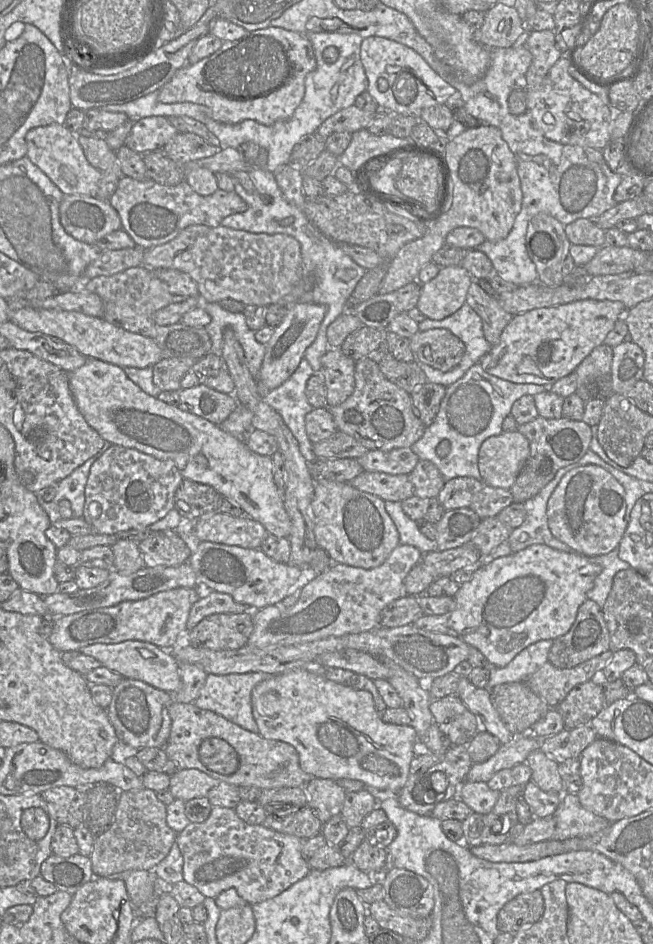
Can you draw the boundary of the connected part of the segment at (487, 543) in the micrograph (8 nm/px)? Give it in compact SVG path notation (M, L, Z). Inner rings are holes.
M488 517L481 520L471 542L481 557L488 557L501 543L507 541L513 529L501 522L497 517Z

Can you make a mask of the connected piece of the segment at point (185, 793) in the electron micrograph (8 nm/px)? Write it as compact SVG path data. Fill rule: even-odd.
M178 769L170 778L168 790L175 799L187 802L207 797L208 792L220 782L198 769Z

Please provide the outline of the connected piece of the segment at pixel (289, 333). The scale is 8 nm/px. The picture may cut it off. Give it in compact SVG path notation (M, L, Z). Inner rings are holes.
M297 302L289 306L285 318L265 344L267 349L257 378L262 392L281 386L296 371L305 351L315 341L325 314L326 307L320 304Z

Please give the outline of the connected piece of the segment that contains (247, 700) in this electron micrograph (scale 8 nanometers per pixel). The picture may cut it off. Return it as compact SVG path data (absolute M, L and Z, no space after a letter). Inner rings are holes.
M265 672L208 674L193 704L200 709L213 711L256 734L259 729L252 714L251 693L256 685L270 676Z

